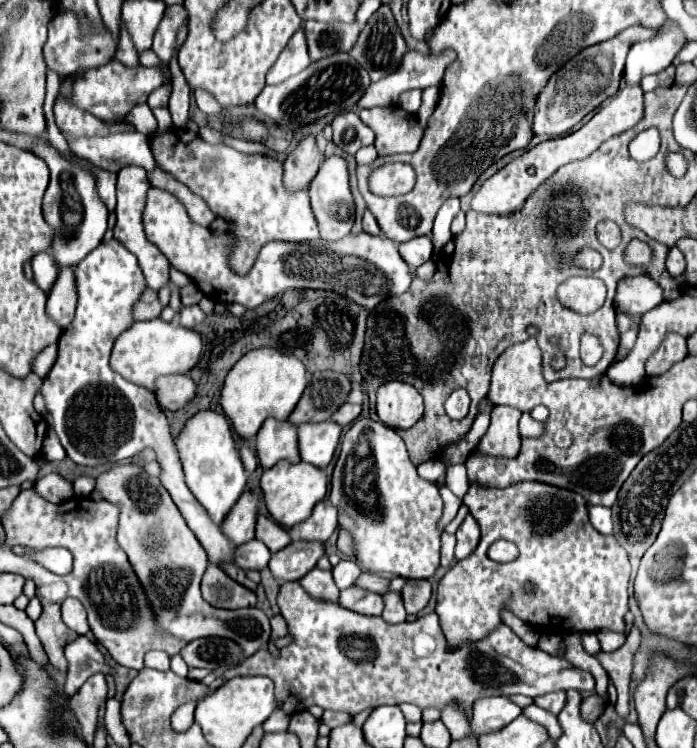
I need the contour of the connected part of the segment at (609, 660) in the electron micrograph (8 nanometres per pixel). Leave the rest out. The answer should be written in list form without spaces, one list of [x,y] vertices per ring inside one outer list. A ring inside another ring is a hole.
[[[632,628],[628,632],[628,638],[626,638],[626,644],[616,652],[598,652],[596,658],[600,660],[600,664],[604,666],[604,670],[608,672],[612,684],[616,686],[616,692],[618,692],[618,700],[616,700],[616,712],[622,716],[622,718],[628,718],[628,712],[630,712],[630,694],[628,694],[628,684],[630,684],[630,674],[632,674],[632,656],[636,652],[640,644],[640,632],[638,628]]]

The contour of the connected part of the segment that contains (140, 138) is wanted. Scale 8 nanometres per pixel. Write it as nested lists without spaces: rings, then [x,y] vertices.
[[[134,130],[92,138],[76,138],[72,134],[64,134],[64,138],[68,140],[68,146],[76,156],[92,160],[94,166],[114,174],[130,164],[146,164],[147,172],[156,168],[148,138]]]

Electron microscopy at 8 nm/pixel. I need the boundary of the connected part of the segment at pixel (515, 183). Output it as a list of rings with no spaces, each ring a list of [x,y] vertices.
[[[626,86],[614,98],[610,98],[606,104],[602,104],[602,108],[592,116],[592,120],[586,122],[580,130],[576,130],[568,136],[562,136],[562,138],[550,138],[546,142],[540,142],[534,148],[526,150],[520,158],[506,164],[502,170],[498,170],[476,192],[476,196],[472,198],[472,208],[476,212],[484,212],[484,214],[512,214],[512,212],[520,210],[524,206],[526,198],[540,184],[544,184],[560,166],[590,156],[602,142],[606,142],[610,138],[610,134],[622,134],[622,132],[634,128],[642,120],[642,116],[644,116],[642,88]]]

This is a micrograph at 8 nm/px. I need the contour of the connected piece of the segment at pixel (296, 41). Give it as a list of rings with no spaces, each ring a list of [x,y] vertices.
[[[300,26],[292,36],[292,40],[288,42],[288,46],[280,52],[274,66],[268,70],[266,84],[278,84],[288,76],[294,76],[296,72],[302,72],[308,64],[310,64],[310,56],[308,56],[306,36],[304,36],[304,28]]]

